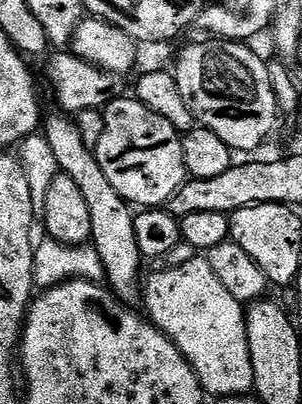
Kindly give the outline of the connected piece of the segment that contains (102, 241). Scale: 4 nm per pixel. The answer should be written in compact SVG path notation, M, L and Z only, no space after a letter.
M59 115L53 116L48 123L46 120L41 131L42 138L53 151L60 172L70 177L73 185L77 185L77 189L81 191L81 197L85 199L91 226L89 243L90 246L95 246L95 255L99 258L104 273L107 274L107 283L111 286L112 293L127 303L133 302L134 299L136 302L141 295L141 279L139 283L141 260L135 236L135 215L132 208L124 203L123 198L113 189L113 185L105 181L105 173L101 173L92 150L84 146L76 124L70 118Z

